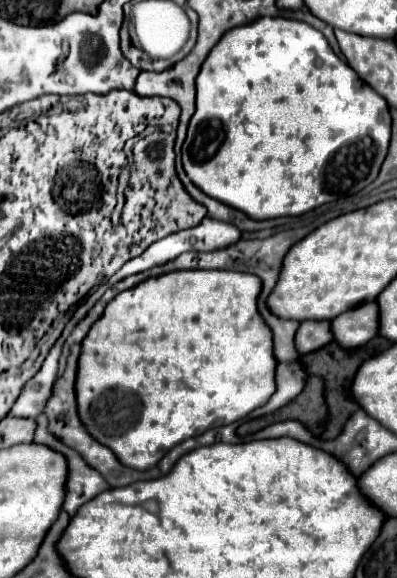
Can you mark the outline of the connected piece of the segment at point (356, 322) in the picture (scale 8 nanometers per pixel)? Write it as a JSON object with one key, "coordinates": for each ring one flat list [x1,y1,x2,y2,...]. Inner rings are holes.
{"coordinates":[[366,302,332,320,332,330,344,348,356,348,378,336,378,304]]}

